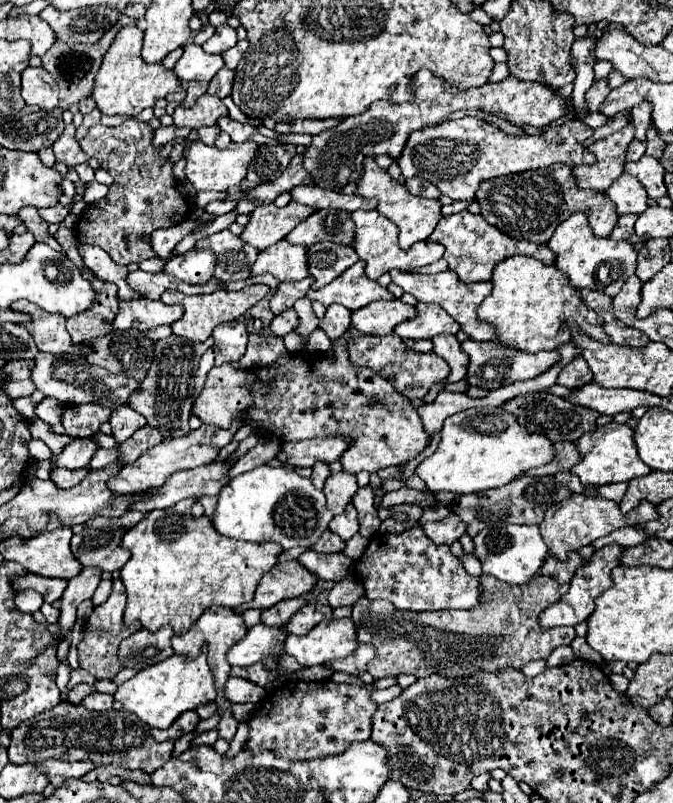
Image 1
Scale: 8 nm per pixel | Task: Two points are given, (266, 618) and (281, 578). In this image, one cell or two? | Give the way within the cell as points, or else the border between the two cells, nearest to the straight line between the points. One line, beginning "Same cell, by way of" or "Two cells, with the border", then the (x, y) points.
Two cells, with the border (261, 610), (268, 609), (269, 607), (274, 607), (277, 603), (280, 603), (285, 599), (299, 598), (306, 595), (309, 596)

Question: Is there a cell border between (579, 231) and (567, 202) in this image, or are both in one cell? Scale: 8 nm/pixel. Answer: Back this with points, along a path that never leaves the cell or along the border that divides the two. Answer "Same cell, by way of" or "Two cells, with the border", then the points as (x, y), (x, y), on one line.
Two cells, with the border (557, 229), (571, 215), (582, 211), (586, 214), (588, 224), (590, 228), (593, 228), (593, 233), (598, 238)

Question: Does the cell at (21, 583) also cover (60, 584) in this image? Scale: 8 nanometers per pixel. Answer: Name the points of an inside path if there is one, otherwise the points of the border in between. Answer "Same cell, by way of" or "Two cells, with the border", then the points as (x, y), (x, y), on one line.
Same cell, by way of (41, 582)

